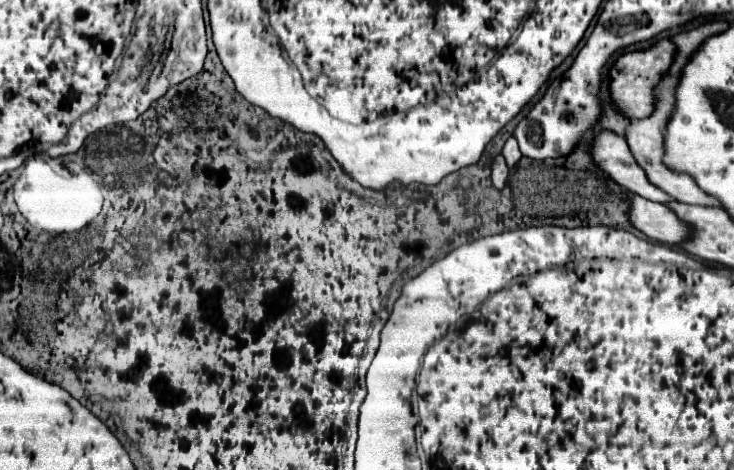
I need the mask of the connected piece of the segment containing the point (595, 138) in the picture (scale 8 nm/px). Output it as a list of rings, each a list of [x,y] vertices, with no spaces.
[[[602,129],[592,135],[590,159],[596,169],[606,173],[608,179],[626,187],[628,191],[658,203],[672,201],[670,197],[666,197],[666,193],[660,193],[646,181],[646,175],[642,173],[642,169],[638,169],[638,163],[634,161],[624,137],[616,135],[614,131]]]

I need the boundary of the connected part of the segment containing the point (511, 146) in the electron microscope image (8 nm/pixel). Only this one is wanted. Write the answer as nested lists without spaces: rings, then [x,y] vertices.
[[[508,137],[506,145],[504,145],[504,149],[502,149],[502,155],[504,155],[504,159],[506,159],[508,167],[514,167],[514,165],[518,163],[518,159],[522,157],[522,153],[520,153],[518,143],[516,143],[516,139],[514,139],[514,137]]]

